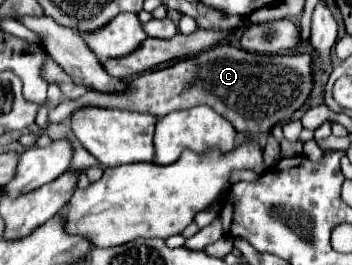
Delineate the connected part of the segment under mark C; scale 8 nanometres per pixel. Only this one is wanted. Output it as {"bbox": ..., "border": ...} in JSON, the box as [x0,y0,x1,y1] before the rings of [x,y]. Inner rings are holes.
{"bbox":[49,42,315,132],"border":[[[221,42],[199,52],[197,56],[133,78],[129,82],[129,86],[133,86],[129,94],[101,94],[89,90],[77,100],[63,100],[57,108],[49,110],[49,124],[67,122],[73,112],[85,106],[149,112],[155,118],[163,118],[173,110],[207,104],[221,116],[229,118],[237,132],[269,132],[275,124],[289,120],[309,100],[315,84],[313,78],[309,80],[309,72],[313,72],[311,54],[253,54]]]}

